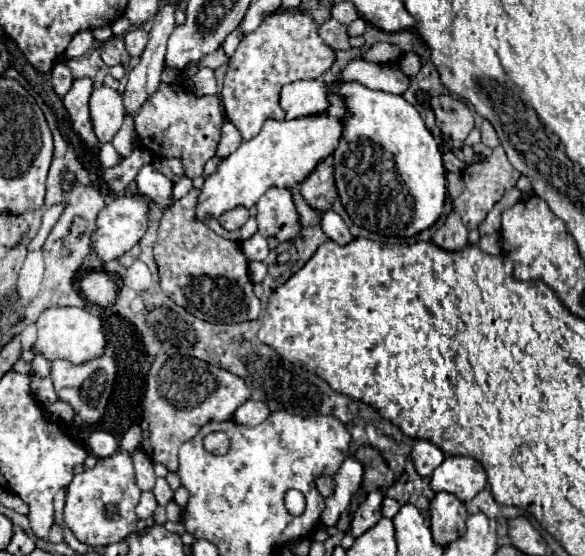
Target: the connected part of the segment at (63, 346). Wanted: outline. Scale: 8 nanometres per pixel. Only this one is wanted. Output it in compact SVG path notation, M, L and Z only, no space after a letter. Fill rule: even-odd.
M75 306L47 308L37 320L37 328L39 328L39 338L33 346L33 352L41 352L49 362L61 358L71 364L85 364L87 360L101 356L107 344L101 318L85 308L75 308Z

